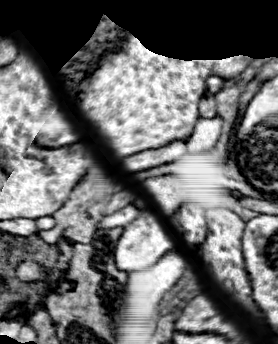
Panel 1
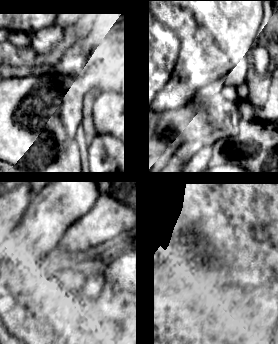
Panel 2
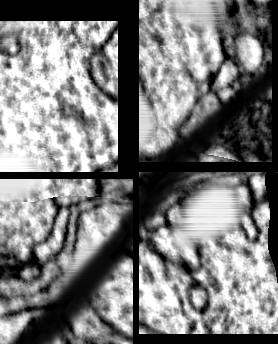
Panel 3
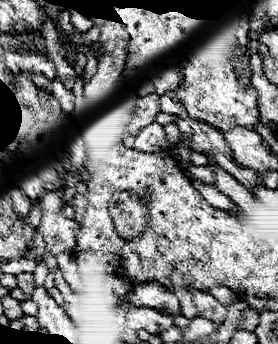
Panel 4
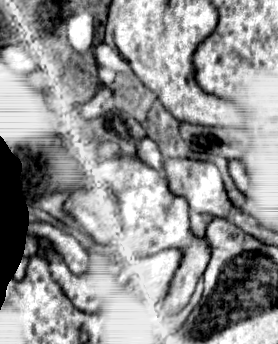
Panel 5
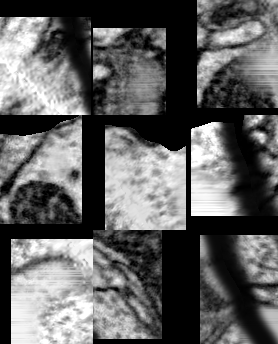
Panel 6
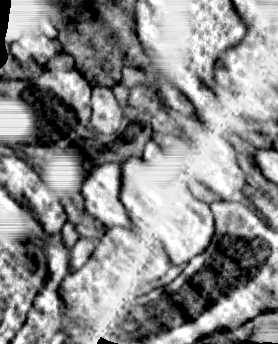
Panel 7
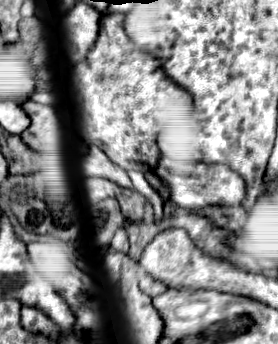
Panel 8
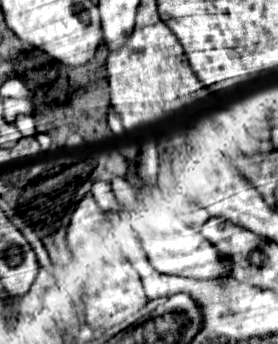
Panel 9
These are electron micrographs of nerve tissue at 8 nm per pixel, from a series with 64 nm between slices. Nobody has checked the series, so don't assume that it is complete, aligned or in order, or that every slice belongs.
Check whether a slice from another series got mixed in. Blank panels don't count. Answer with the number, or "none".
4

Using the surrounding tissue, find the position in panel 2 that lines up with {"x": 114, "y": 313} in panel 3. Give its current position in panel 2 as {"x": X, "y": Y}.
{"x": 16, "y": 331}

